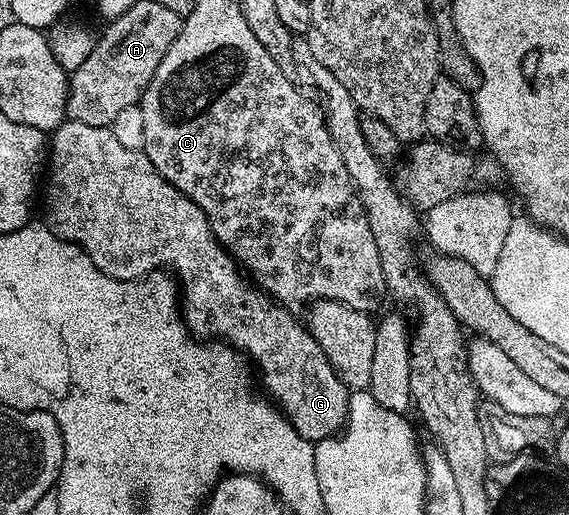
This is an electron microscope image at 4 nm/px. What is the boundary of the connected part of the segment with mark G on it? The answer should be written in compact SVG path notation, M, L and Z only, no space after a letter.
M66 121L52 132L51 146L47 151L47 171L49 167L49 184L44 184L43 195L45 191L45 219L49 230L54 231L61 239L72 240L81 250L87 253L87 257L91 257L91 261L103 273L107 273L116 279L126 281L136 281L152 272L168 269L179 280L179 295L183 300L183 318L186 327L194 336L200 337L205 341L225 341L230 344L238 352L247 354L253 358L252 366L261 370L261 383L265 386L264 394L279 408L282 415L289 420L289 423L299 433L299 437L309 440L310 443L316 445L323 439L329 438L330 435L336 435L344 428L345 421L349 417L349 396L350 388L345 386L345 382L341 380L341 376L334 371L331 361L327 361L327 357L323 353L323 349L319 349L319 341L315 341L313 334L309 332L308 326L304 322L301 323L295 319L290 310L275 305L274 300L270 299L264 291L258 289L248 278L241 279L242 272L239 270L239 264L215 237L215 233L211 229L209 219L203 213L203 209L199 209L199 205L195 205L195 201L188 199L179 189L175 189L175 185L171 185L164 179L155 169L155 165L151 165L151 161L146 157L144 150L136 151L135 149L123 149L123 145L119 145L119 141L115 141L115 133L109 127L96 127L95 125L83 125L76 121Z

